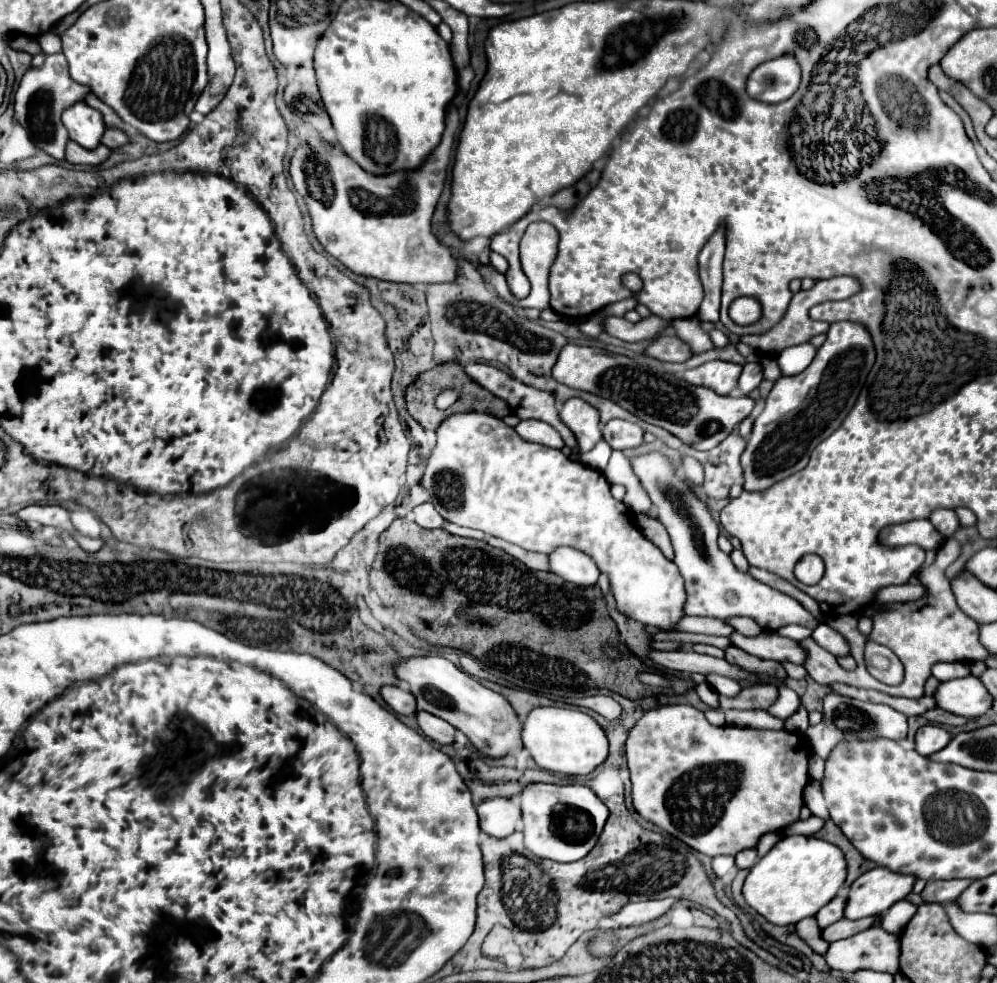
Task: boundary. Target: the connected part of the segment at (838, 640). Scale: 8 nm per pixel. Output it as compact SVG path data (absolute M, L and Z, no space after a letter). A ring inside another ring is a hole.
M819 623L819 625L817 625L817 631L813 631L811 637L813 637L821 647L825 647L827 651L831 651L831 653L837 655L837 657L849 655L847 641L845 641L835 629L831 629L831 627L825 625L825 623Z

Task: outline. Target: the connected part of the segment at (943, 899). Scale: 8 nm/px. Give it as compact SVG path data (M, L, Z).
M951 879L951 881L927 881L921 897L925 903L949 903L955 901L963 889L969 885L969 879Z

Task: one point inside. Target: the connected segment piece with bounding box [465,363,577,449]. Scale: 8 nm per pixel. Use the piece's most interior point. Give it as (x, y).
(529, 403)

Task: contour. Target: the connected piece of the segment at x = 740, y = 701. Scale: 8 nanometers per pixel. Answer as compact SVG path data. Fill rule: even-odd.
M757 685L739 691L735 699L727 699L725 695L719 695L719 709L767 709L777 699L777 687L775 685Z

